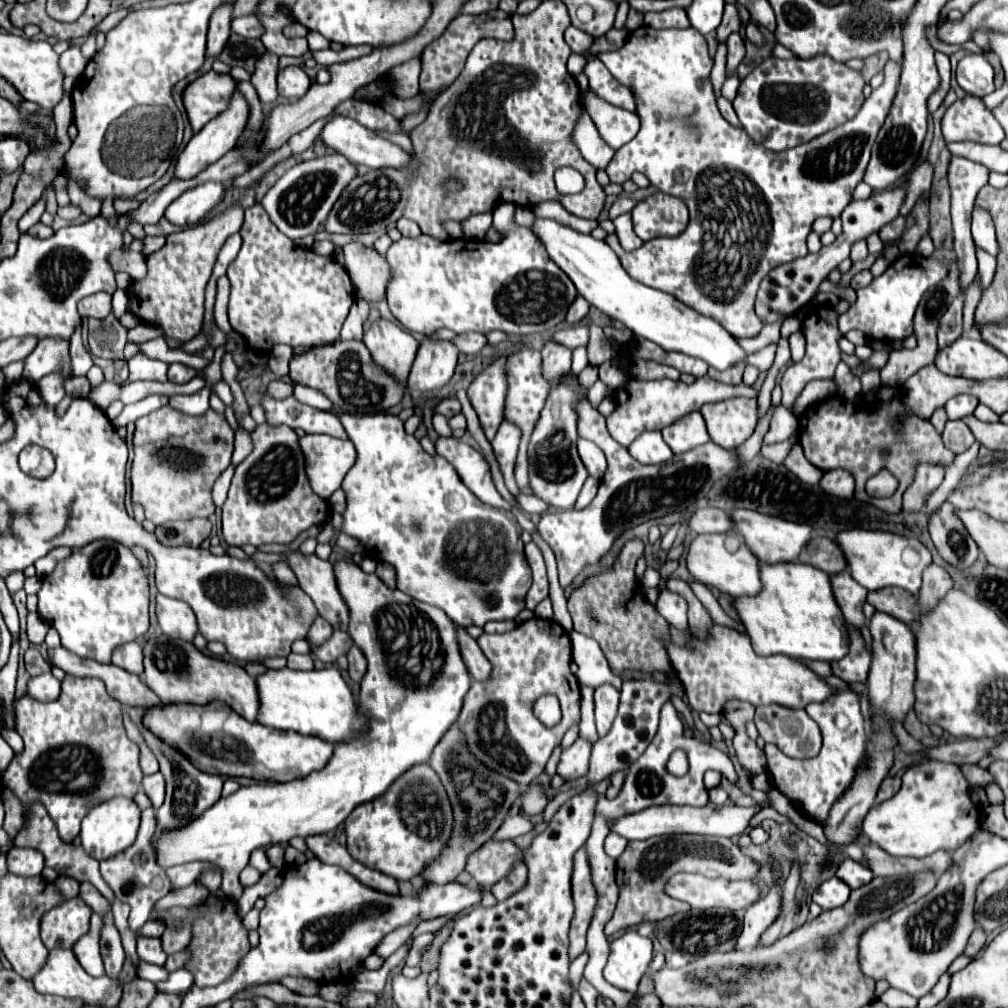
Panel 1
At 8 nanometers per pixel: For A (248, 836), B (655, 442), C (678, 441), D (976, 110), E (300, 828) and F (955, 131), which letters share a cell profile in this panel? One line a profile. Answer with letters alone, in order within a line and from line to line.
A E
B
C
D F

